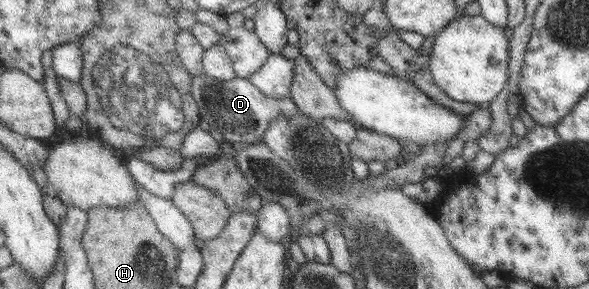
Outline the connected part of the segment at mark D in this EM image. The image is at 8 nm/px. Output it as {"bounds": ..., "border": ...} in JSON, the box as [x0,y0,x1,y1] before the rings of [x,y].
{"bounds":[192,71,299,145],"border":[[[204,71],[204,73],[192,77],[192,89],[194,99],[198,101],[203,124],[217,129],[225,140],[232,143],[242,141],[242,143],[253,145],[261,141],[263,131],[266,131],[268,123],[274,121],[276,117],[299,115],[298,108],[292,102],[291,96],[280,99],[268,97],[250,79],[238,75],[231,81],[222,81]]]}

